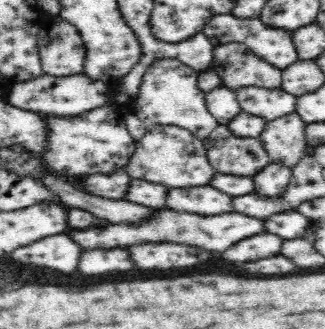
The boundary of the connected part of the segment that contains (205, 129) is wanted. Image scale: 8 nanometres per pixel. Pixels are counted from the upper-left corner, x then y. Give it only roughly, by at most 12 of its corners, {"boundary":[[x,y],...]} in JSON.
{"boundary":[[178,59],[153,62],[123,111],[138,140],[179,126],[204,140],[219,123]]}

